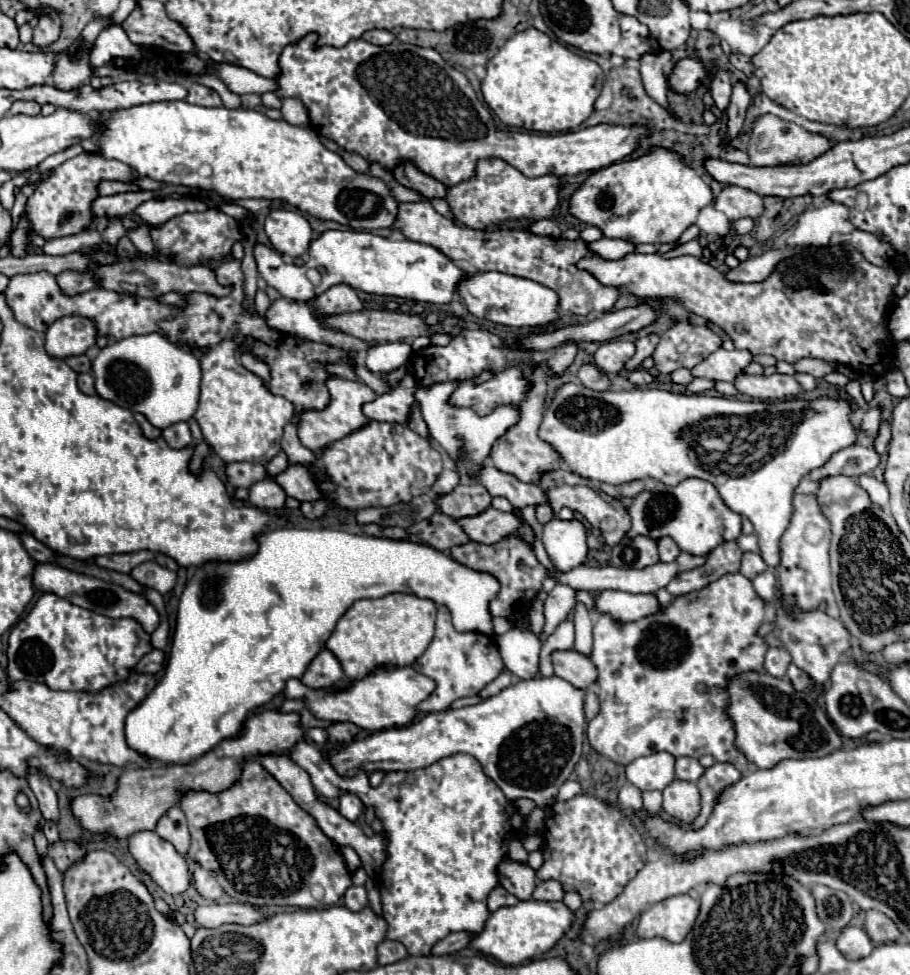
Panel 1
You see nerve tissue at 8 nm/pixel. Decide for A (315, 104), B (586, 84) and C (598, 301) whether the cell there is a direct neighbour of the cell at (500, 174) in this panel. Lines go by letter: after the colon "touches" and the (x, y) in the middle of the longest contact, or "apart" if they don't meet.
A: touches (510, 165)
B: apart
C: touches (481, 229)

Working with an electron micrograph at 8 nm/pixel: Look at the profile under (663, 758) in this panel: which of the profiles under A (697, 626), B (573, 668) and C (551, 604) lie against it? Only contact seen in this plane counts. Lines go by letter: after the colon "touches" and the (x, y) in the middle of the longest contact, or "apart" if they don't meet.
A: touches (652, 753)
B: apart
C: apart

